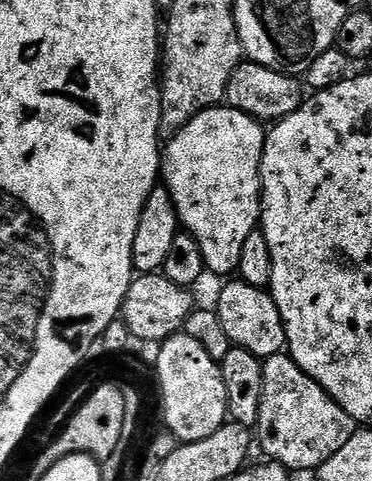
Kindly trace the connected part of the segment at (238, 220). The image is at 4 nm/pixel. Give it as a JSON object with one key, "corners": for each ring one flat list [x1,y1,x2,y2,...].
{"corners":[[219,104,210,110,202,110,192,120,188,120,188,124,184,124,184,128,177,130,167,141,170,143,167,146,165,143,162,150,161,181,164,183,166,191,172,196,181,229,185,233,191,234,196,240,196,244,200,244,200,252,204,256,207,271,211,275,213,273,233,275,240,264,240,252,244,249,244,240,248,240,248,236,252,236,252,232,259,229,262,216,262,153,266,147,266,135,267,131,264,129,263,123,256,121,255,118,244,112,234,110,231,106]]}

